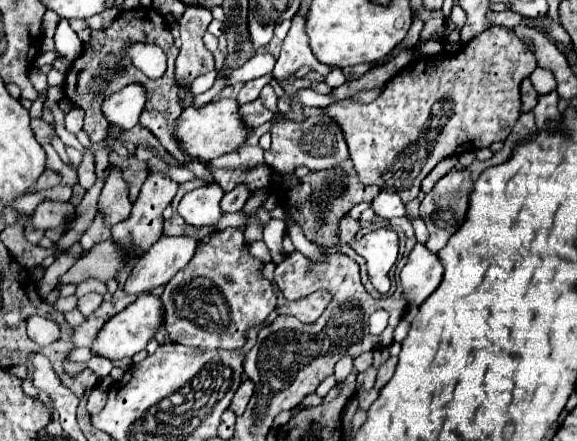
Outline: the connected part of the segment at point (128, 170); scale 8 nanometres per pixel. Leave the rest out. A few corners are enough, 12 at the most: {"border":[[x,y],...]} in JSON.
{"border":[[110,155],[110,167],[122,171],[134,203],[148,165],[134,155]]}

